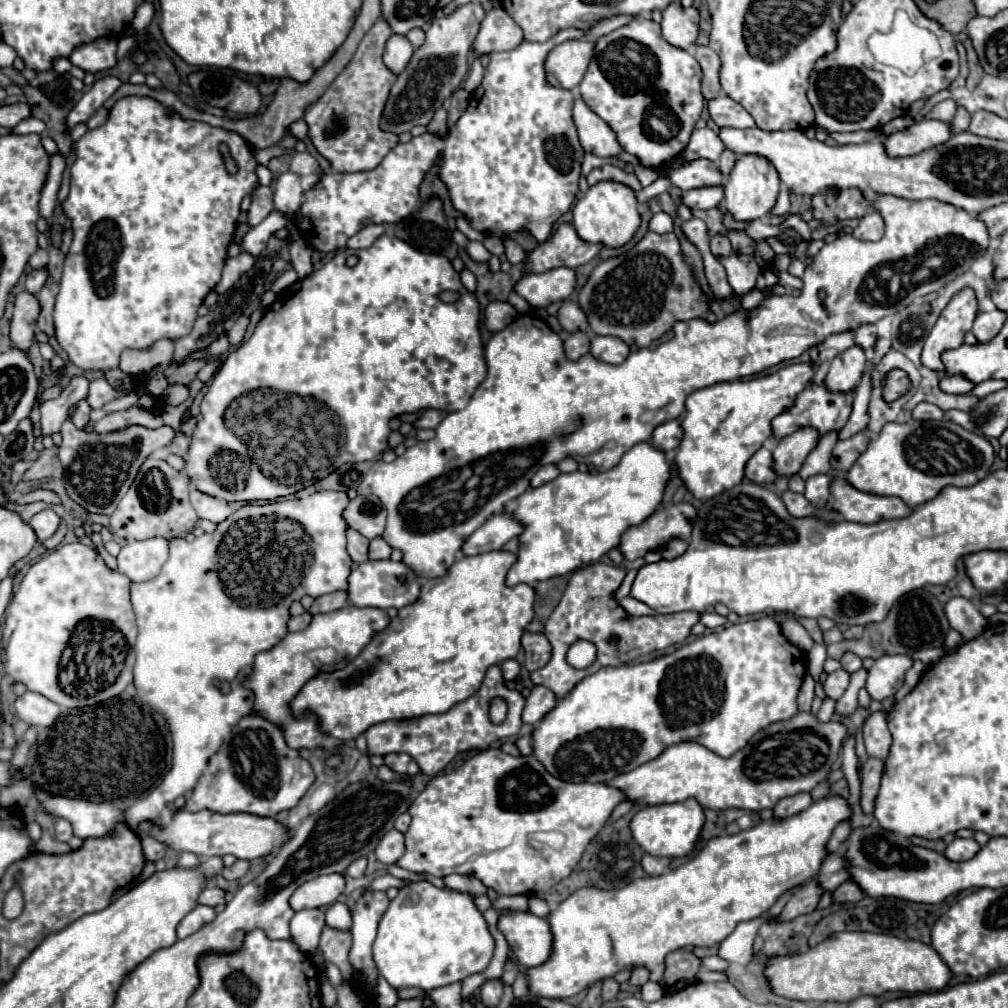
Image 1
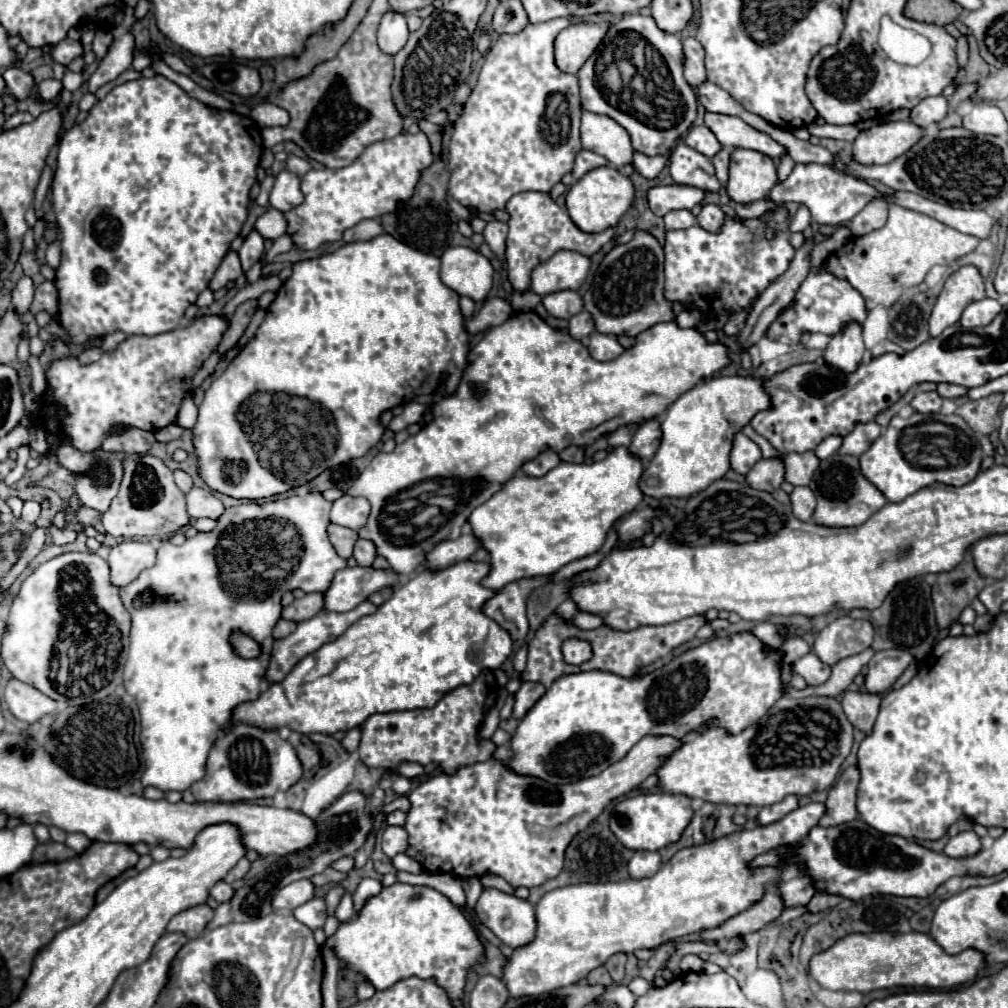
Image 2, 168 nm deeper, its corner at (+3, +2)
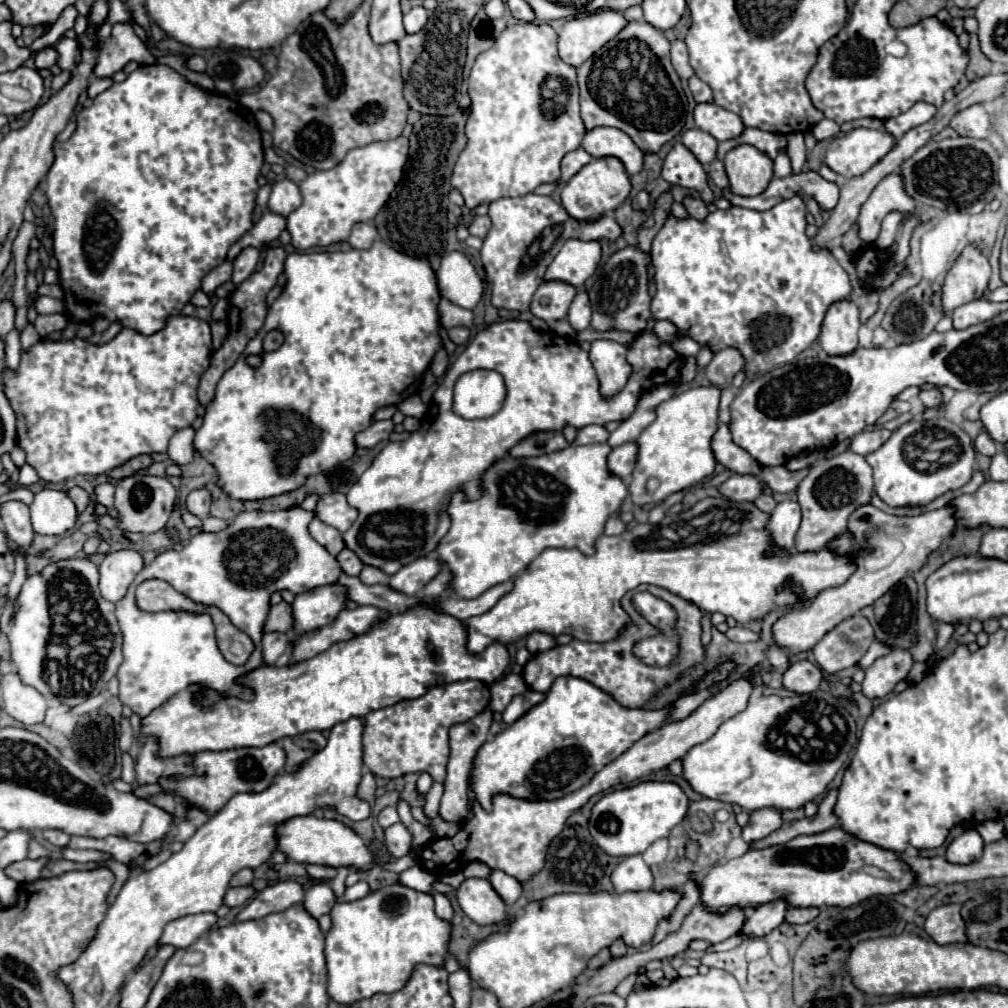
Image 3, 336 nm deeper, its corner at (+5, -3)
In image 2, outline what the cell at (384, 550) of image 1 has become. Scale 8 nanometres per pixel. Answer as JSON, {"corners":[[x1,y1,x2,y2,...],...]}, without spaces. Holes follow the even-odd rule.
{"corners":[[359,539,359,541,355,543,353,557,355,557,357,565,361,565,361,567,371,567,373,559,377,557,377,551,375,551,373,543,369,543,367,539]]}

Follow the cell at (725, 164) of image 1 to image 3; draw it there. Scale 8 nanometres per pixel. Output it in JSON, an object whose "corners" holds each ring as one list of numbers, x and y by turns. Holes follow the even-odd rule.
{"corners":[[713,160,707,170,709,170,711,180,713,180,719,188,729,188,729,180,727,180,727,174,725,174,725,168,723,168,723,162,721,162,721,160]]}

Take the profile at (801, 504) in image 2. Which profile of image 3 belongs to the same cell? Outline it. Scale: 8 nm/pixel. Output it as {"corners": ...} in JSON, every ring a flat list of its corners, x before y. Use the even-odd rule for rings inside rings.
{"corners":[[793,500,779,502,767,524,775,546,785,548,787,552,795,552,795,532,799,530,799,524,801,524,799,502]]}

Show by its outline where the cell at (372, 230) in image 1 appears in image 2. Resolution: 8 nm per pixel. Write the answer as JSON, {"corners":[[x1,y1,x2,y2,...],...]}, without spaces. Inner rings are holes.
{"corners":[[363,219,361,223,357,223,355,227,347,229,343,235,345,243,353,243,353,241,369,241,377,235,383,233,383,227,379,223,379,219]]}

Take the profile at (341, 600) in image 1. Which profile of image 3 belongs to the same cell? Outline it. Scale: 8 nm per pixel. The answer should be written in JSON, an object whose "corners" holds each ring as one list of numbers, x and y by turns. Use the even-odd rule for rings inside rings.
{"corners":[[281,602,277,606,271,606,267,622,265,622,265,632,291,632,293,630,293,612,291,604]]}

